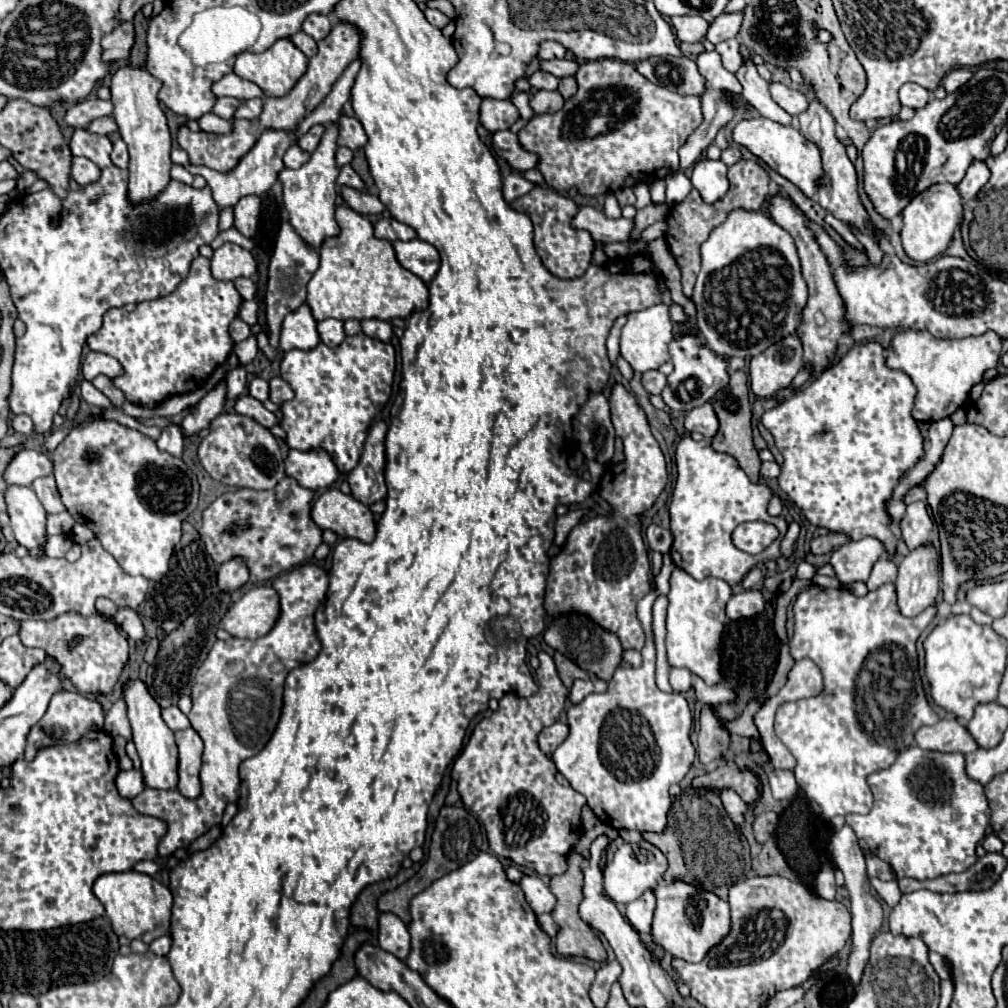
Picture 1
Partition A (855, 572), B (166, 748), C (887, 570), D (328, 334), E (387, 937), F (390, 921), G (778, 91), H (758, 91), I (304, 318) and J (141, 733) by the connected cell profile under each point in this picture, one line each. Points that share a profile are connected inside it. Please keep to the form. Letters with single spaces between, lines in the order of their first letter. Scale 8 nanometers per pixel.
A
B J
C
D
E F
G
H
I

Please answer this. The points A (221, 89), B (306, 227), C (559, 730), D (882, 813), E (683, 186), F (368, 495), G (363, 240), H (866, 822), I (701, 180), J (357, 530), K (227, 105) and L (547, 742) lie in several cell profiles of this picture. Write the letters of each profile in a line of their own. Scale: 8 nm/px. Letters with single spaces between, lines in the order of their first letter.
A
B
C L
D H
E
F
G
I
J
K

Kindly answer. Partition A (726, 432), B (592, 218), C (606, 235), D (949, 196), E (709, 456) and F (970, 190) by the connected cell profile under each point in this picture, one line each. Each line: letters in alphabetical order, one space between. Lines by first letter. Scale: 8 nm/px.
A
B C
D
E
F

